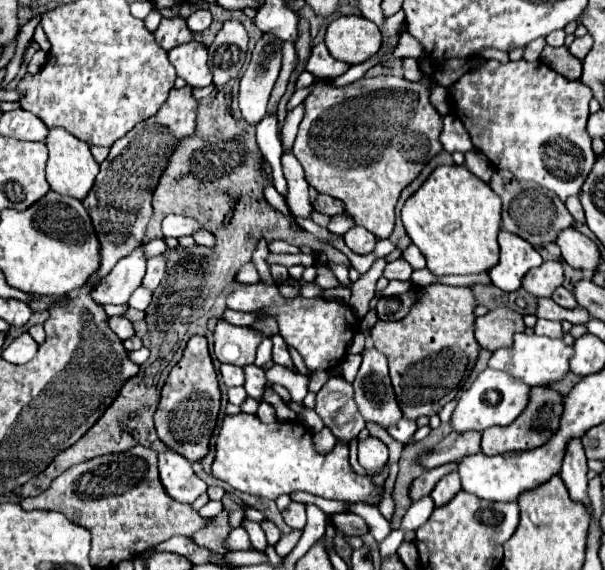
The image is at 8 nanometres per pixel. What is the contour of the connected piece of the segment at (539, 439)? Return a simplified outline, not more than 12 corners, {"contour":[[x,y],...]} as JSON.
{"contour":[[530,388],[526,412],[482,432],[484,454],[532,450],[560,428],[564,396]]}

